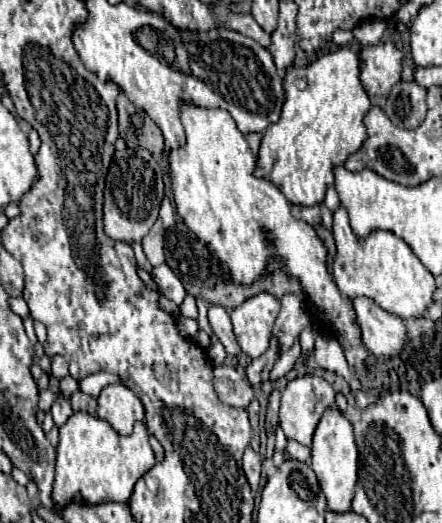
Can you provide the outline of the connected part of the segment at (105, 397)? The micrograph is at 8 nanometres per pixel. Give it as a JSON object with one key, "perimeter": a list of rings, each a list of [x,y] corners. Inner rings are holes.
{"perimeter":[[[107,385],[97,397],[97,415],[111,423],[119,435],[129,435],[135,421],[143,421],[143,403],[127,385]]]}

